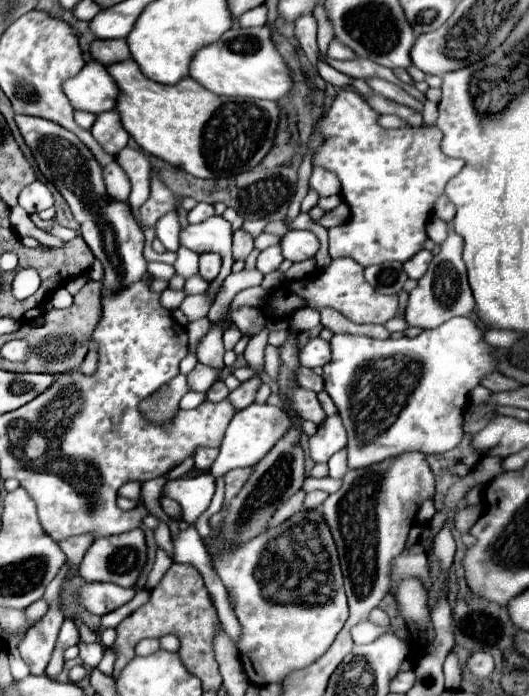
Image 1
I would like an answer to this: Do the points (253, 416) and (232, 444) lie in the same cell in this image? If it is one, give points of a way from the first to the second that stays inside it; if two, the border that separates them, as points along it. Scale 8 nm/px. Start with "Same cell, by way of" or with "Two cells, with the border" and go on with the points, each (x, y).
Same cell, by way of (247, 432)

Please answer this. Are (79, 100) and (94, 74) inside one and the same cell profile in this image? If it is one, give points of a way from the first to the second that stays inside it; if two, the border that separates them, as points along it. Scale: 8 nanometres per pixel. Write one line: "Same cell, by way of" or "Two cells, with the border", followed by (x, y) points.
Same cell, by way of (79, 89)

